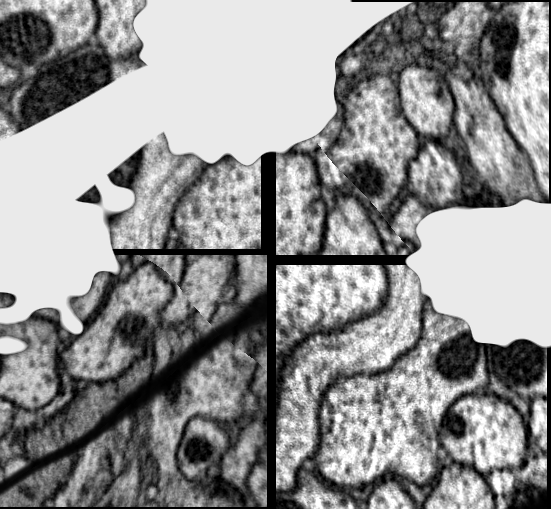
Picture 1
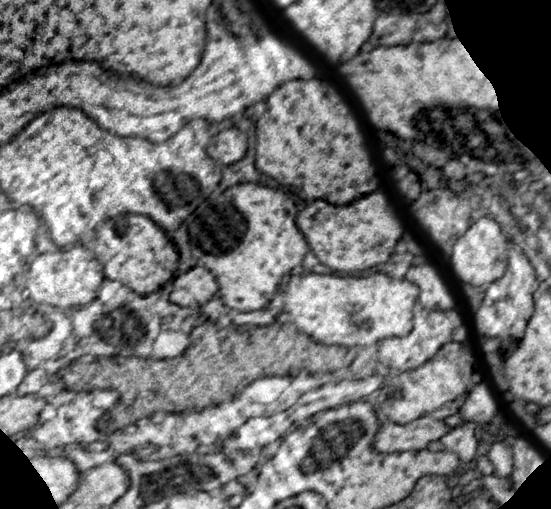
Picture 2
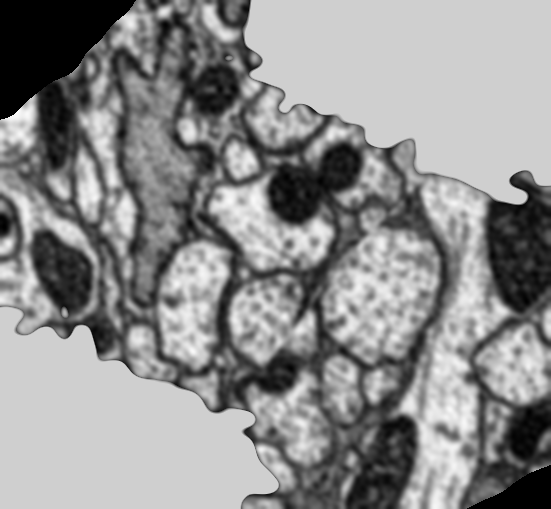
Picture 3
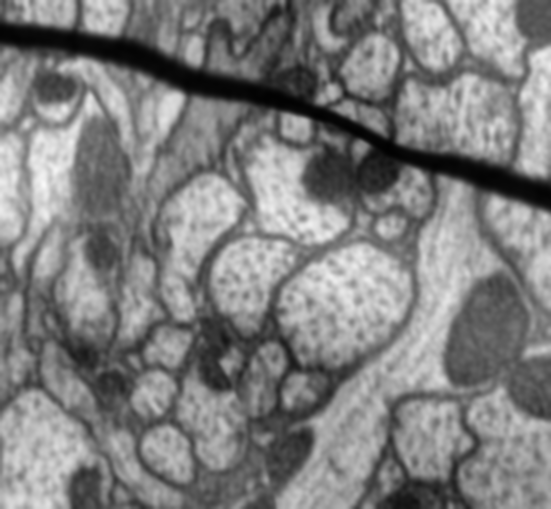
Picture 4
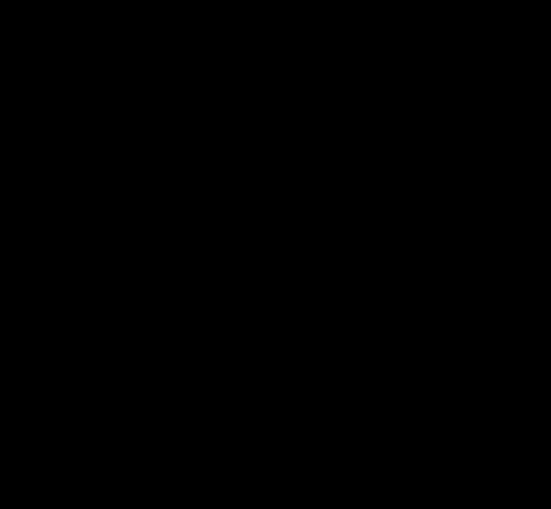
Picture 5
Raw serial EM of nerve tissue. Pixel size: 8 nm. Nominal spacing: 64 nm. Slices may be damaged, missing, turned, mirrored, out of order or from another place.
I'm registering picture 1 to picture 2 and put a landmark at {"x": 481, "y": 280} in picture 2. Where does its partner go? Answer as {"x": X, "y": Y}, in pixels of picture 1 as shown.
{"x": 445, "y": 122}

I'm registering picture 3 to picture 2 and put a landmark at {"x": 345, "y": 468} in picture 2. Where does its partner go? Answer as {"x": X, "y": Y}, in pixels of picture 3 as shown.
{"x": 36, "y": 279}

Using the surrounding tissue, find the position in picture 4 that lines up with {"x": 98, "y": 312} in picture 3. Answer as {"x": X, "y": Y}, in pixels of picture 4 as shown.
{"x": 113, "y": 223}

